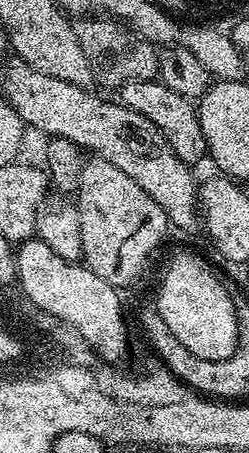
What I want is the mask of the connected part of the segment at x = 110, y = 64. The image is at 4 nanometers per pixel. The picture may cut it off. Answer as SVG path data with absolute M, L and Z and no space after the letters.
M82 17L74 23L74 32L99 84L102 82L106 87L121 89L125 83L148 81L159 74L159 52L155 44L149 43L119 20L109 17Z

